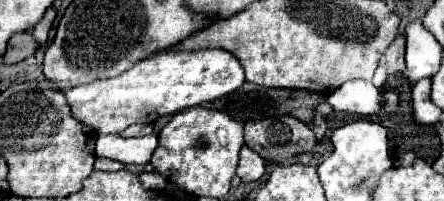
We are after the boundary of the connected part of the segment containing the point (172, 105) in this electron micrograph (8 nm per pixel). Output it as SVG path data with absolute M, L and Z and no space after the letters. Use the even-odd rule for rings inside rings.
M177 48L161 50L123 74L93 84L77 86L65 92L67 104L77 120L99 134L121 134L131 124L153 124L165 114L175 114L189 106L213 102L243 86L245 74L239 60L219 48L183 52Z

